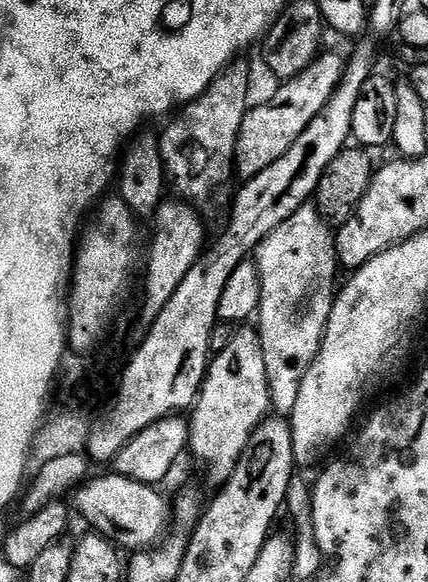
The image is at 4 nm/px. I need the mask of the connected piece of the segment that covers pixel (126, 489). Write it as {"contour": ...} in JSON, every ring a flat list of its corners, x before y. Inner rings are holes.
{"contour":[[110,474,110,476,96,476,85,479,79,487,75,489,76,508,80,511,80,516,88,524,93,524,95,531,100,534,113,534,117,545,128,546,131,550,144,550,155,545,157,541,165,535,164,527,170,524,170,504,164,501,164,496,151,484,144,484,142,481,132,480,126,476]]}

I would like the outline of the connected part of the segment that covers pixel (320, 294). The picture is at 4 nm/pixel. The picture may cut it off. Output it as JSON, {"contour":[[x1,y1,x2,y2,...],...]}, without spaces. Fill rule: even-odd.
{"contour":[[312,206,299,208,286,222,279,224,270,235,256,248,254,263,260,277,261,296,258,309,258,331,262,358,266,358,266,378,268,379,268,395,270,404,279,415,291,417,294,402,298,402,298,390,306,370,320,353,320,343,324,337,324,327,328,324,328,315,332,309,334,287,328,276,338,271,334,232,326,220]]}

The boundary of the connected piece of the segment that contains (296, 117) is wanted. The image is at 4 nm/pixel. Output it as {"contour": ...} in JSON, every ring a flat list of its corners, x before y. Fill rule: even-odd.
{"contour":[[323,51,315,62,293,79,283,81,266,102,249,107,240,123,236,145,233,148,234,164,243,179,259,174,273,164,289,146,308,128,310,122,325,108,337,88,346,65,345,59,334,52]]}

